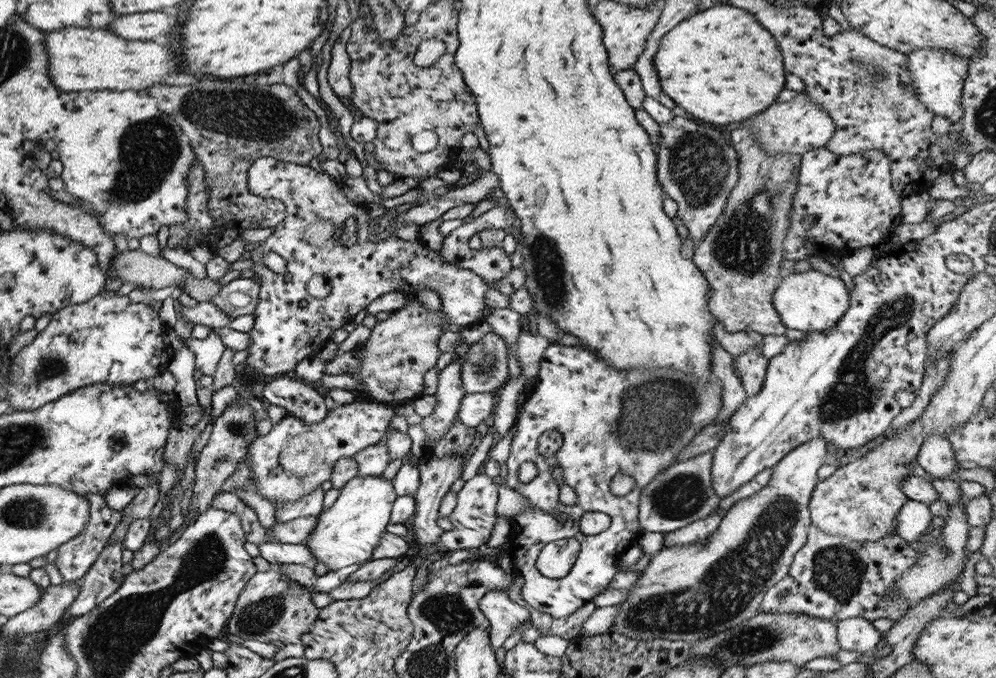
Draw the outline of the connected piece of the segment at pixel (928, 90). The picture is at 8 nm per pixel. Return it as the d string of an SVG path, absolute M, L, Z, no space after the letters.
M932 47L920 49L907 56L910 76L914 82L914 92L922 106L934 112L935 117L946 116L949 121L958 121L962 118L962 106L960 105L962 90L968 77L969 63L961 56L950 51Z

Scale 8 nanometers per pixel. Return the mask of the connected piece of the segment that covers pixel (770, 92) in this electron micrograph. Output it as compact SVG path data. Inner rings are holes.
M731 4L711 6L704 12L698 11L680 22L676 28L669 30L659 40L659 47L653 58L661 91L676 102L691 117L698 118L710 126L719 127L741 121L766 110L776 94L784 90L784 66L782 52L774 40L774 36L762 28L753 14Z

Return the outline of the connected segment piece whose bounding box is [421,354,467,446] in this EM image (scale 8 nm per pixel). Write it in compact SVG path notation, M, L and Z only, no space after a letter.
M459 354L451 364L440 371L438 388L434 394L437 396L434 412L424 417L421 422L426 434L426 446L440 440L458 416L460 403L467 393L461 377L462 361L464 357Z

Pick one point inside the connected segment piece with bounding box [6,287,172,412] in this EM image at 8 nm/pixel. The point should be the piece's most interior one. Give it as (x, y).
(109, 339)

